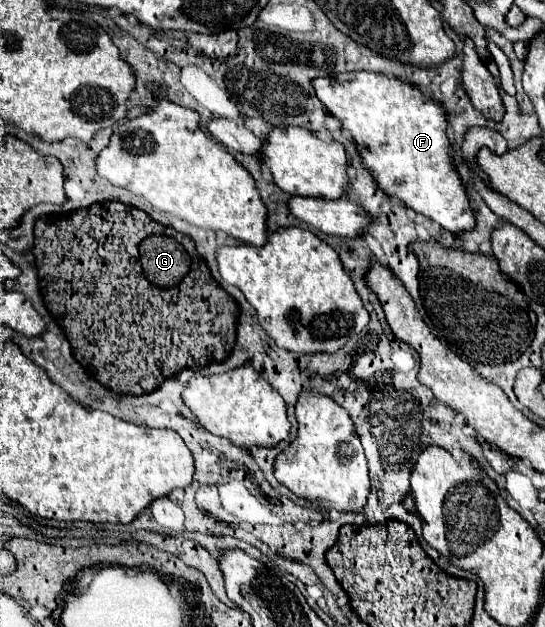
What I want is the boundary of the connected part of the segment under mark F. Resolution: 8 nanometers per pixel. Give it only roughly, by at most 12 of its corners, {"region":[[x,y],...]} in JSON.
{"region":[[360,71],[314,79],[386,195],[450,233],[476,217],[446,111]]}

